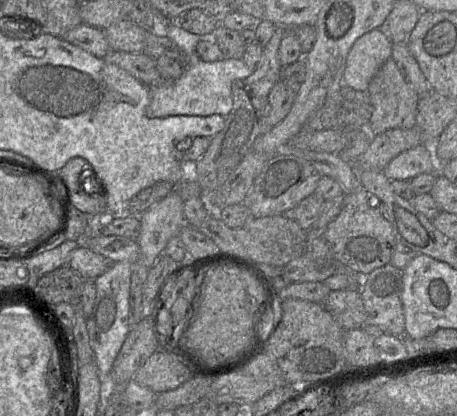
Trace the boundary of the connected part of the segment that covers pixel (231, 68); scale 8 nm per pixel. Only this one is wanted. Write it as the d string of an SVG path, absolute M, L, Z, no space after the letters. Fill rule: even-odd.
M173 21L167 27L166 36L182 54L185 71L173 82L148 86L150 101L146 115L150 118L175 115L210 116L214 114L226 117L233 106L231 87L233 81L247 78L255 69L249 68L242 59L222 59L215 62L201 60L197 55L196 46L199 41L211 36L189 33Z

